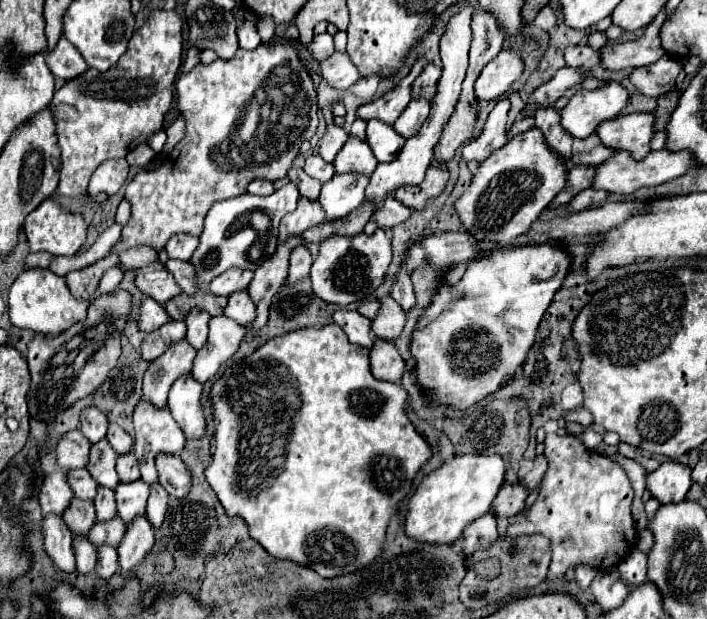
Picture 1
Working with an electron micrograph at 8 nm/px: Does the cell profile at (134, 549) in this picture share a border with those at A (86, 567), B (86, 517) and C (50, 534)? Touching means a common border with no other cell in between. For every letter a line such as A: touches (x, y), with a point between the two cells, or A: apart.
A: apart
B: apart
C: apart

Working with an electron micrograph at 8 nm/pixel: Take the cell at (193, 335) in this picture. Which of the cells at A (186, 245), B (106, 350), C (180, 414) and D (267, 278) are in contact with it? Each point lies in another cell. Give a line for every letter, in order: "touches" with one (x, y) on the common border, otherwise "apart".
A: apart
B: apart
C: apart
D: apart

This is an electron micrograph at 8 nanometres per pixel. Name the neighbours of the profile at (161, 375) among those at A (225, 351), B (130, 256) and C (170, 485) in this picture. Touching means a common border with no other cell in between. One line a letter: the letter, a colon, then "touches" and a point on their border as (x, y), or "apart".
A: touches (193, 360)
B: apart
C: apart

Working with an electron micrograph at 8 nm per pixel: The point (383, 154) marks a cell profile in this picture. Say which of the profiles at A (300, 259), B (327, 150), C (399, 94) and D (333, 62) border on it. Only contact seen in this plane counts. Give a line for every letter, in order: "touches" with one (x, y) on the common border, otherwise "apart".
A: apart
B: apart
C: touches (381, 120)
D: apart

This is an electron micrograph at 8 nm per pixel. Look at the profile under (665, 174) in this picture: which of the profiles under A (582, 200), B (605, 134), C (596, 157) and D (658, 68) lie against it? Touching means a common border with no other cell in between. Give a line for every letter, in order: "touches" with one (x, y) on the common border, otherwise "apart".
A: touches (599, 189)
B: touches (631, 155)
C: touches (606, 158)
D: apart

